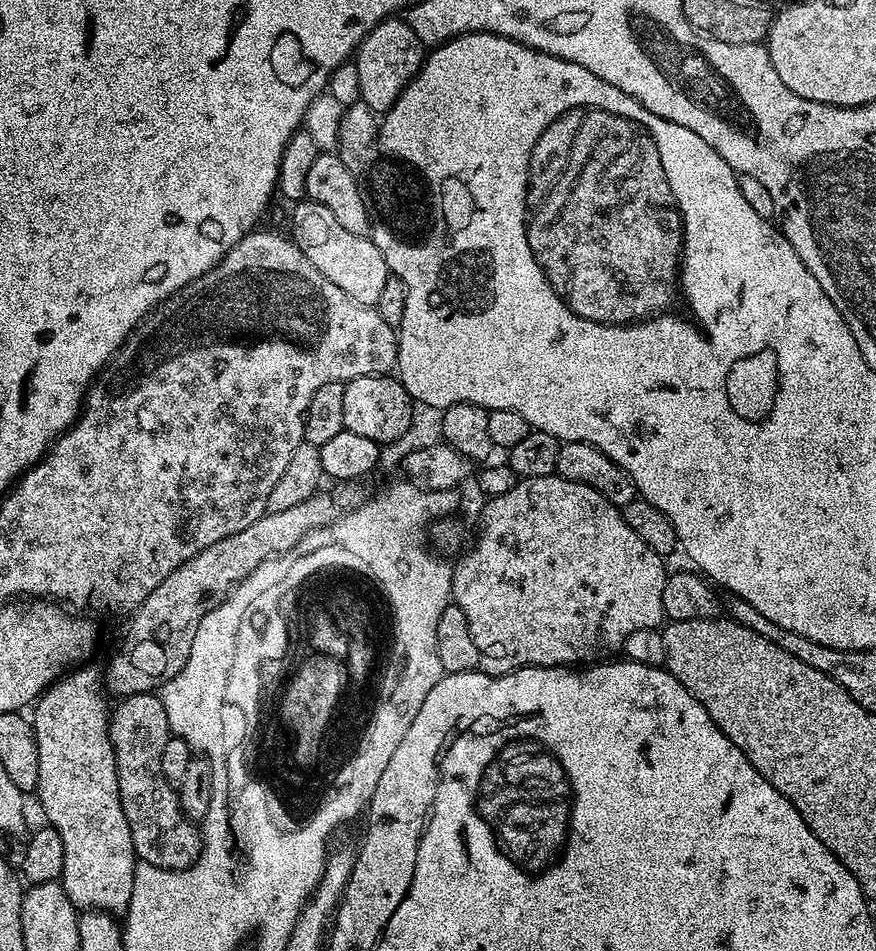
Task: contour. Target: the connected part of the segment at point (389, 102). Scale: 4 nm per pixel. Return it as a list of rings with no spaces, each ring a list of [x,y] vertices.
[[[389,18],[374,26],[374,30],[368,32],[354,53],[360,102],[377,114],[390,111],[397,98],[406,90],[408,83],[420,73],[425,55],[426,46],[418,38],[418,34],[414,34],[407,19]]]

